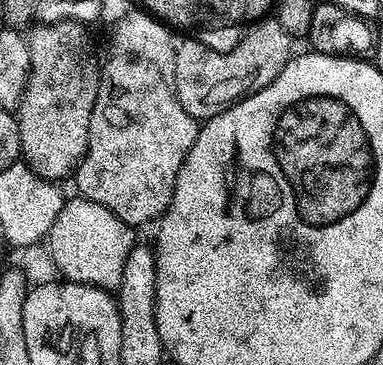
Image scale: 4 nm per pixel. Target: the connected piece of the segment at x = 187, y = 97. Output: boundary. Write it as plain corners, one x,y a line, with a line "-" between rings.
274,18
252,23
228,52
218,52
199,40
180,39
175,45
175,93
190,116
206,122
218,112
261,90
281,74
293,55
293,38

